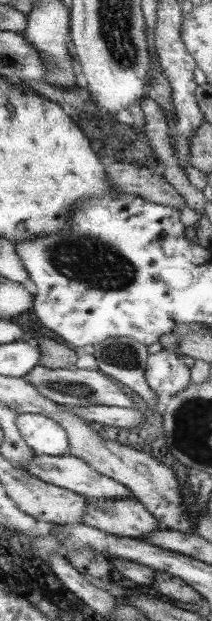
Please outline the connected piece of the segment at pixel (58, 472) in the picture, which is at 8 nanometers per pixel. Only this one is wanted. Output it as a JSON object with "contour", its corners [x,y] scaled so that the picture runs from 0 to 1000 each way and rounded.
{"contour":[[[160,728],[151,744],[127,744],[132,762],[170,767],[179,771],[212,775],[217,778],[344,791],[368,797],[401,802],[462,804],[594,804],[594,800],[623,802],[623,792],[571,778],[538,775],[519,768],[481,765],[448,758],[425,749],[410,749],[387,739],[349,733],[292,733],[283,736],[255,736],[245,733],[189,733]]]}

